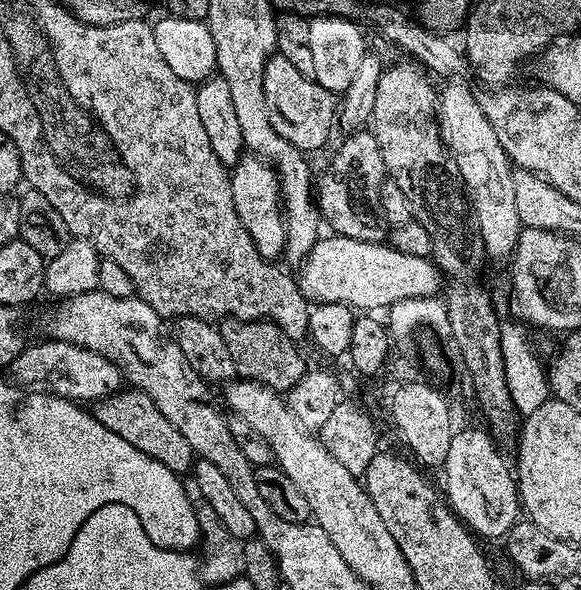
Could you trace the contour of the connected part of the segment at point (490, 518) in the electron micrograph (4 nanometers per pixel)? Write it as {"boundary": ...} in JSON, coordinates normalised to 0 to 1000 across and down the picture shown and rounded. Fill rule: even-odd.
{"boundary":[[[800,724],[781,729],[769,781],[762,793],[766,825],[762,837],[788,880],[814,902],[816,908],[855,914],[874,907],[893,880],[893,841],[885,800],[862,773],[864,759],[840,729]]]}

